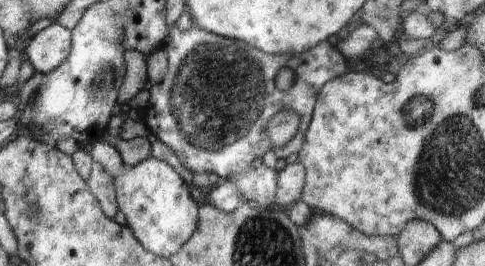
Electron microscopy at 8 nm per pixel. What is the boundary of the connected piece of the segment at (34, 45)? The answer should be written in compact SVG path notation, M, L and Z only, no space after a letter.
M53 23L33 35L25 52L35 71L48 74L70 55L71 30Z

